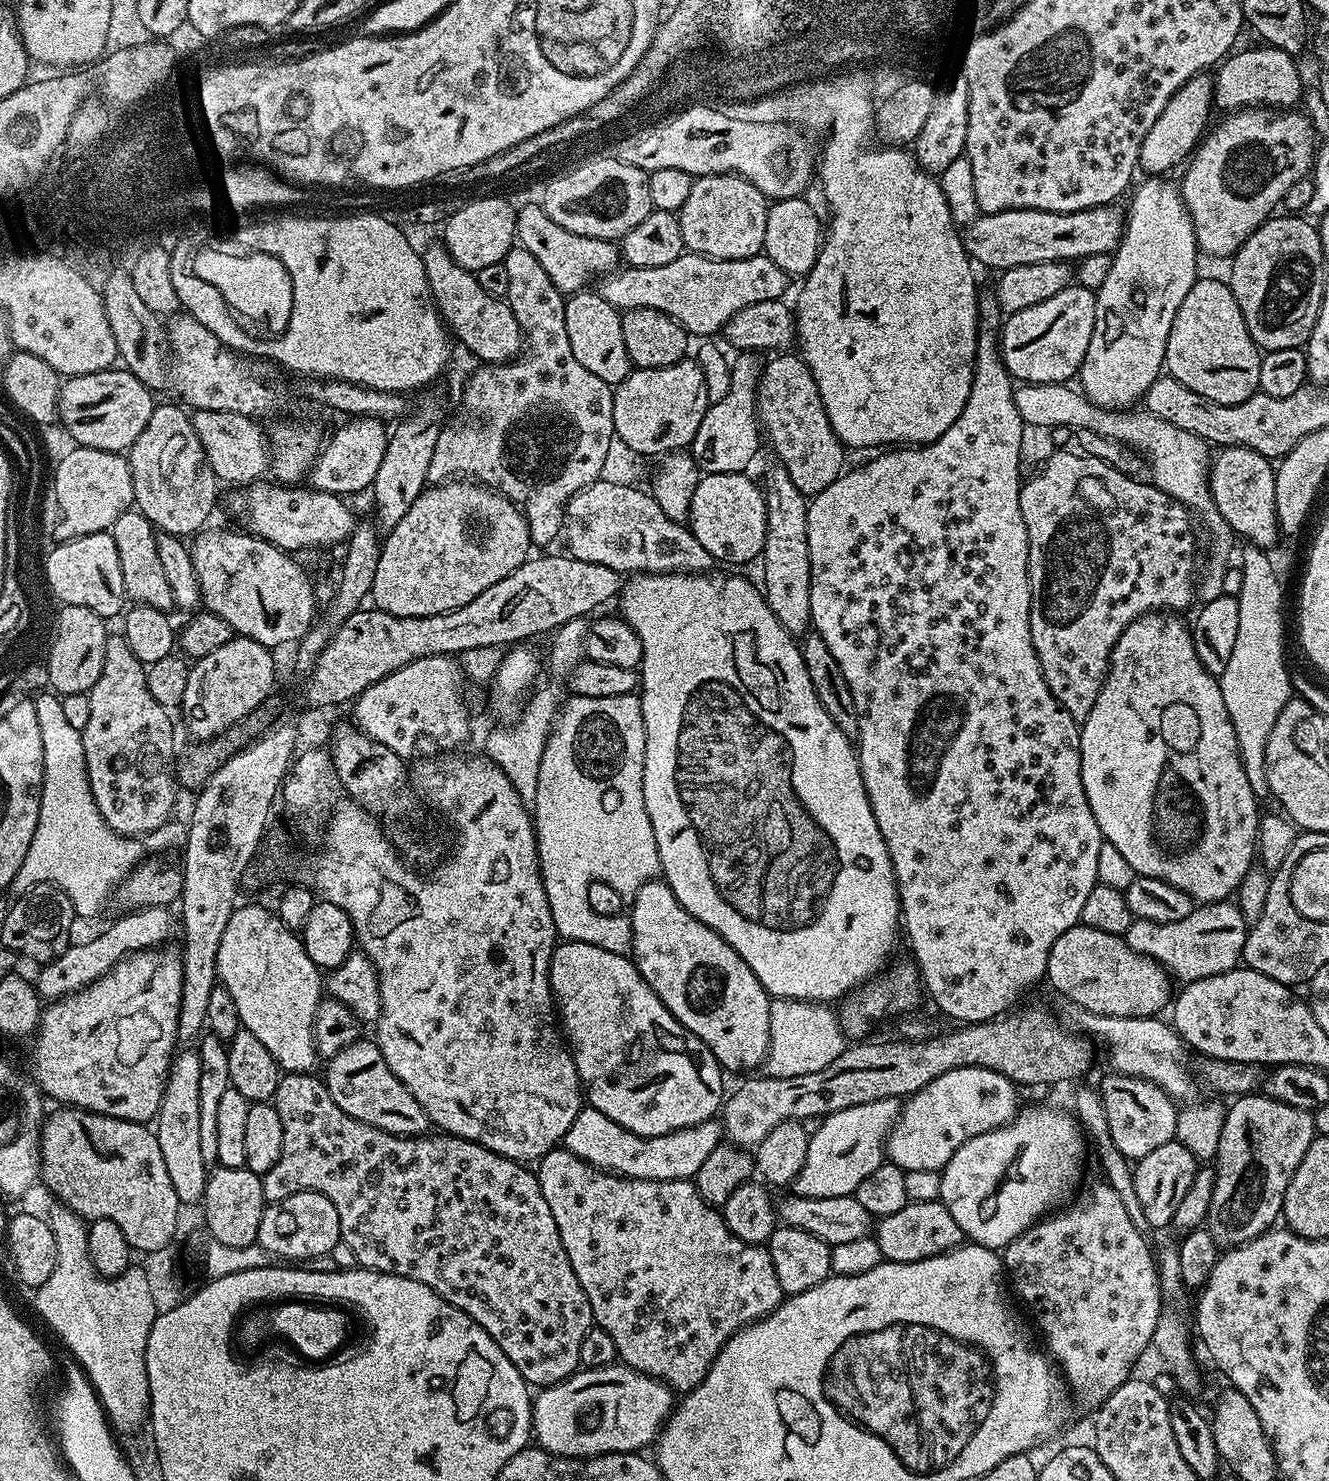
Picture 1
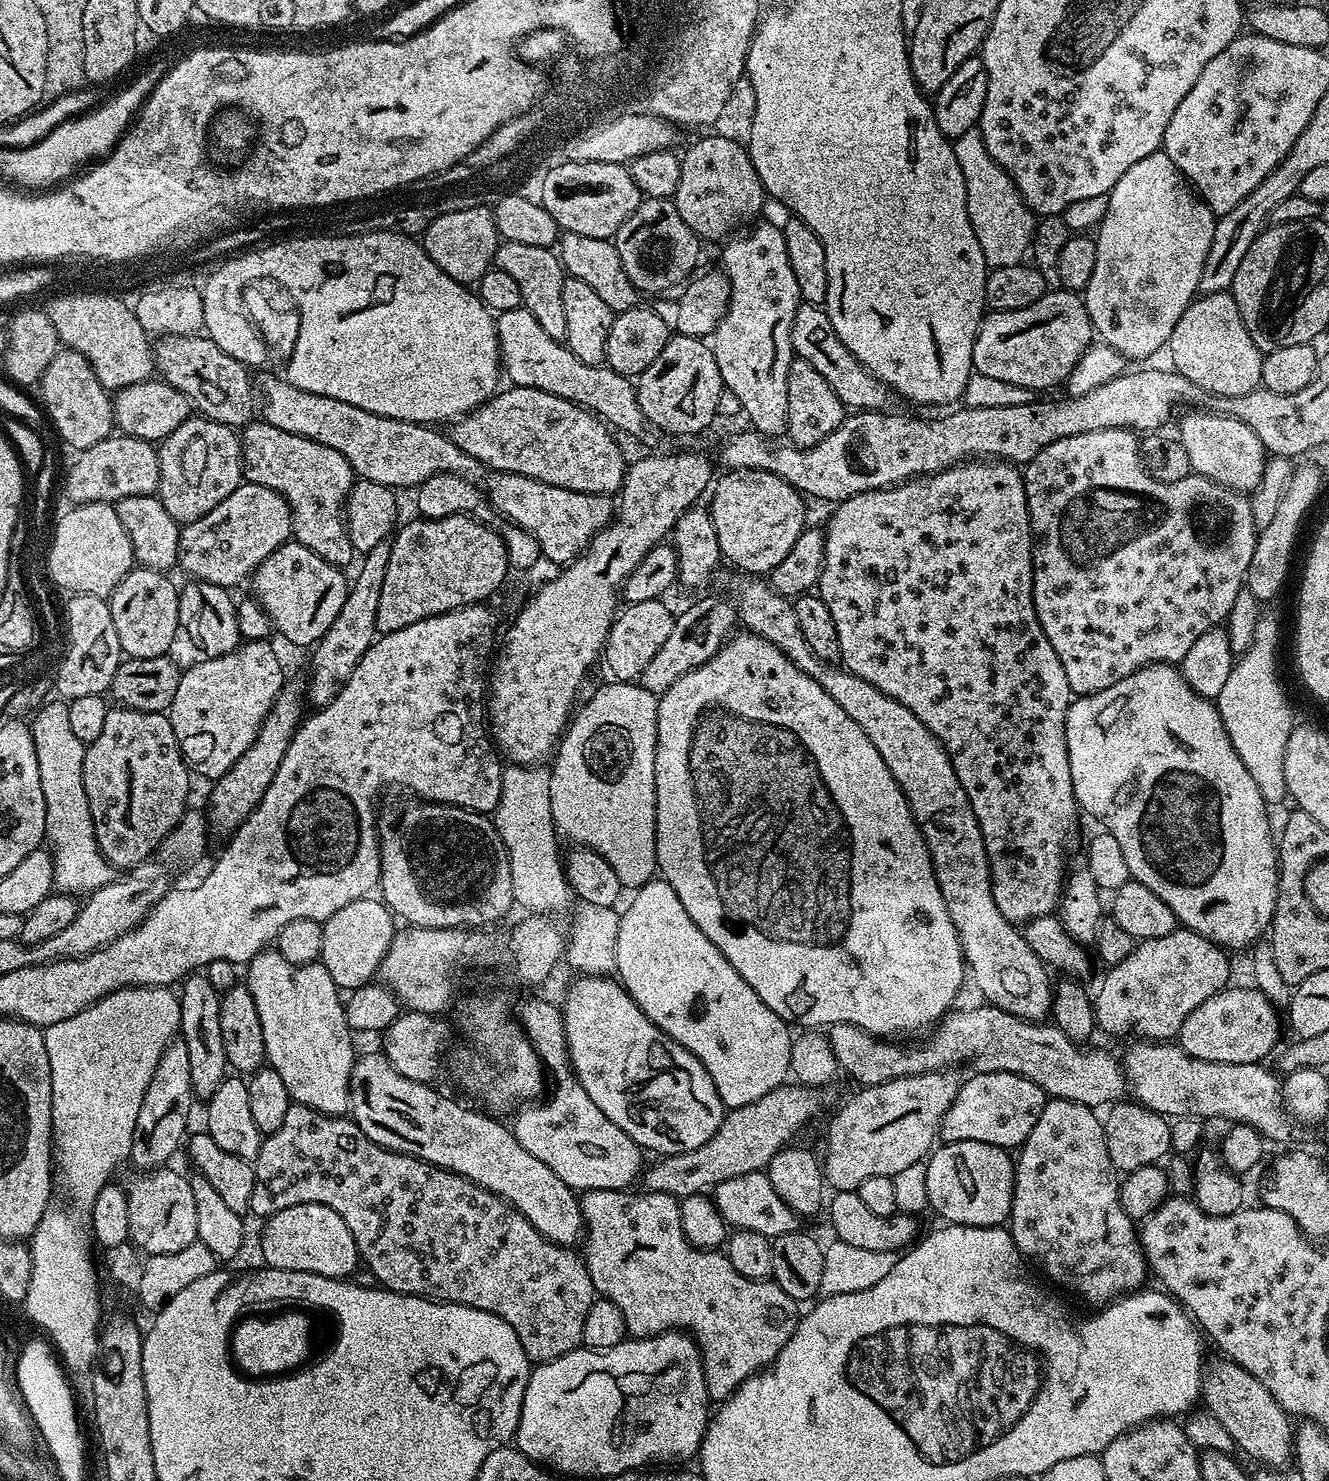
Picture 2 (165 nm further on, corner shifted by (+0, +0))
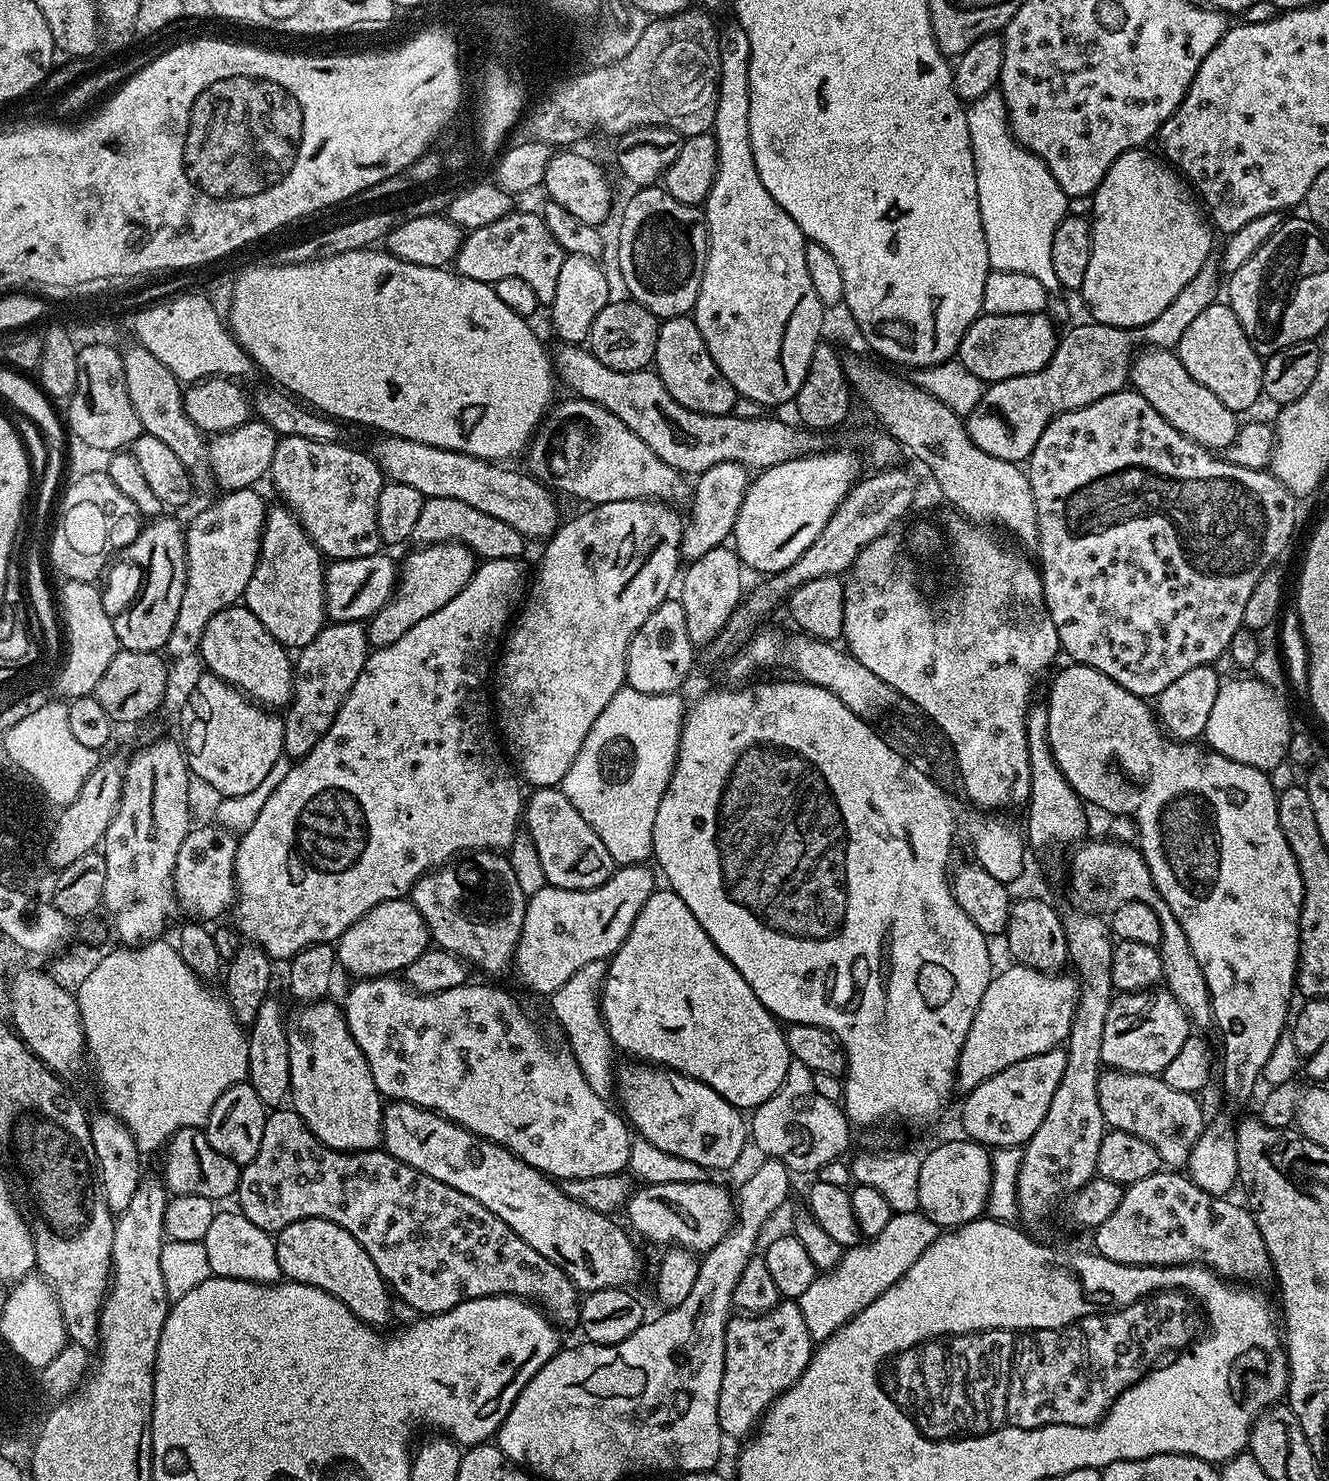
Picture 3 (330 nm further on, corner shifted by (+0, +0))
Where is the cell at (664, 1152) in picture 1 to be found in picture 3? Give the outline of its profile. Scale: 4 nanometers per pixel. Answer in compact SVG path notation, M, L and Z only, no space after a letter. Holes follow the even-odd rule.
M392 976L360 978L353 984L356 985L349 990L348 1001L343 1001L342 1004L344 1020L348 1023L348 1029L354 1042L358 1042L358 1046L370 1066L370 1074L378 1086L381 1097L387 1098L389 1101L405 1100L420 1108L428 1108L431 1112L437 1112L438 1115L445 1116L447 1120L453 1120L454 1123L462 1125L466 1130L500 1144L530 1166L537 1168L539 1172L543 1172L545 1176L555 1178L560 1182L574 1178L598 1178L598 1174L623 1173L628 1168L634 1136L625 1117L617 1109L616 1113L608 1105L609 1101L605 1097L594 1094L594 1090L590 1090L590 1082L586 1082L571 1051L555 1052L544 1041L544 1036L536 1029L535 1022L520 1009L519 1002L510 993L503 992L500 988L491 988L488 984L469 982L454 990L425 994L412 991L403 979Z

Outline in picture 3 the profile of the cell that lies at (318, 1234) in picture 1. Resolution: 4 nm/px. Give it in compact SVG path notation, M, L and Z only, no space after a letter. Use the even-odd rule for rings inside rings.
M306 1218L283 1228L275 1237L275 1241L278 1264L281 1273L287 1279L296 1280L300 1284L318 1286L318 1290L326 1290L326 1294L334 1294L334 1298L341 1300L359 1320L364 1320L370 1325L384 1326L384 1323L391 1318L394 1296L387 1280L370 1258L370 1254L366 1254L363 1246L356 1241L354 1234L350 1234L342 1226L322 1218Z

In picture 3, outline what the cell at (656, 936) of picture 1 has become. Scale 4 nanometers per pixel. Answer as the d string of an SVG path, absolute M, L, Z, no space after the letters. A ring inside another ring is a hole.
M671 890L653 892L651 898L646 902L646 906L638 914L626 942L616 951L615 956L611 957L604 974L604 986L600 989L600 1012L604 1015L613 1045L619 1051L621 1048L622 1051L629 1052L632 1055L629 1057L635 1058L637 1061L673 1068L675 1072L680 1072L684 1076L701 1080L703 1084L714 1089L719 1096L726 1098L726 1102L730 1102L735 1108L741 1110L755 1110L760 1104L770 1099L783 1085L783 1080L786 1078L793 1060L792 1051L788 1049L788 1037L781 1021L777 1020L770 1010L766 1010L766 1006L762 1006L762 1002L756 997L754 990L750 990L746 978L742 978L742 974L738 974L738 970L726 958L726 954L722 954L722 950L718 950L718 946L714 946L714 942L708 937L706 930L702 930L698 918L694 918L694 914L690 914L686 902L682 902L682 898L677 892Z

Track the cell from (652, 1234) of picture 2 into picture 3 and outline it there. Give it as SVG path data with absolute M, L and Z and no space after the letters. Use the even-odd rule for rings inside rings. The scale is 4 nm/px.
M781 1302L774 1310L759 1314L736 1314L728 1321L726 1330L726 1358L722 1374L722 1390L718 1394L718 1422L721 1433L728 1436L748 1438L755 1433L758 1421L790 1386L802 1378L806 1366L812 1361L814 1341L806 1330L806 1318L802 1318L799 1303Z

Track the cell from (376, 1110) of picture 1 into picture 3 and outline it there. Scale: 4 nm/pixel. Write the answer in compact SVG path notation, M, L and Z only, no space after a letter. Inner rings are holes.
M405 1100L391 1101L385 1107L382 1144L390 1155L414 1166L414 1170L430 1174L430 1178L438 1178L438 1182L446 1182L446 1186L486 1206L486 1210L502 1218L502 1222L506 1222L506 1226L510 1226L514 1234L534 1246L534 1250L538 1250L542 1258L550 1258L550 1262L559 1266L581 1293L632 1286L639 1278L640 1256L632 1245L633 1237L627 1231L624 1233L615 1224L612 1216L604 1216L598 1210L590 1210L590 1206L582 1206L582 1202L574 1202L574 1198L566 1195L559 1183L553 1182L543 1172L539 1172L537 1168L530 1166L500 1144L466 1130L462 1125L447 1120L437 1112L420 1108Z

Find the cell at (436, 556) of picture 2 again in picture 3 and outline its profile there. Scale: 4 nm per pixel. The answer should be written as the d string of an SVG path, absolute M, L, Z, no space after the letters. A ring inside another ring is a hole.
M430 544L415 550L417 552L410 553L404 564L402 560L399 565L396 590L388 599L388 605L367 621L368 643L373 649L398 642L398 638L402 638L410 626L422 622L422 618L434 614L434 610L442 610L442 606L446 606L454 594L461 592L471 582L478 567L476 553L465 544Z

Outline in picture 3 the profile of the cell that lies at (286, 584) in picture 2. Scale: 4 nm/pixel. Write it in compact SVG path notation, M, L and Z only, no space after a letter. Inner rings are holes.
M384 555L334 560L325 567L324 611L329 621L342 624L367 622L388 605L388 599L396 590L398 564Z

